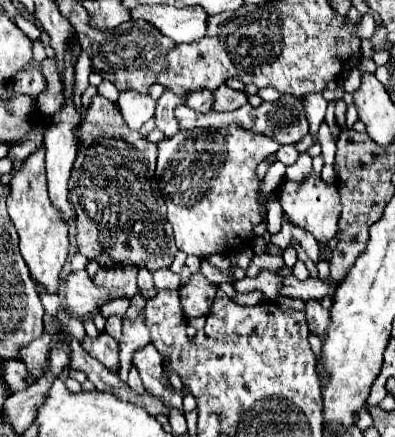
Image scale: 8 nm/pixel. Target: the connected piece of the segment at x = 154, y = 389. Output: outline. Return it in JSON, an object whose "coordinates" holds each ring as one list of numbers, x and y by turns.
{"coordinates":[[145,345,141,349,135,351,133,355,133,365,137,367,143,385,147,389,147,393,159,397,165,405,183,409,183,393,175,391,169,381,163,375,163,367,161,367,161,355,157,353,157,349,153,349,153,345]]}

